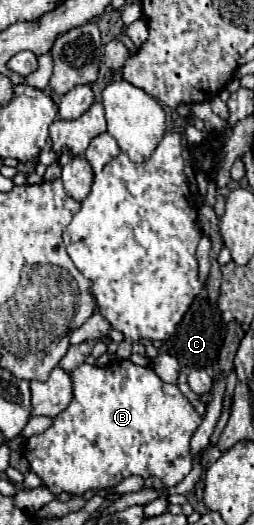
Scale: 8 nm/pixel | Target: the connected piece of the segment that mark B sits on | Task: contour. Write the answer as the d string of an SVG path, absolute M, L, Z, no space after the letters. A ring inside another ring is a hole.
M114 360L104 368L82 364L70 376L74 382L74 400L70 402L70 408L52 418L52 426L46 432L28 438L28 452L24 452L30 470L42 478L52 494L60 496L66 492L80 496L88 490L114 488L128 476L156 476L166 488L184 480L192 470L190 436L200 426L202 418L176 384L162 382L152 366L136 366L128 360Z

